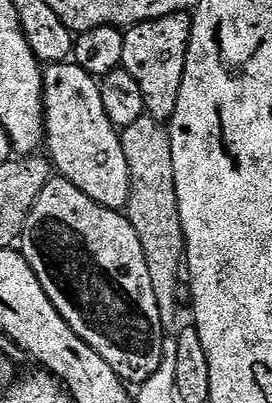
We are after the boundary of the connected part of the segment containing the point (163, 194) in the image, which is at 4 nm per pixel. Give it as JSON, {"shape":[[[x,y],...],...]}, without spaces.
{"shape":[[[144,116],[122,131],[124,152],[131,172],[131,198],[125,213],[145,248],[161,316],[165,320],[171,320],[175,314],[175,301],[179,298],[179,273],[182,275],[185,270],[187,241],[179,215],[171,135],[166,125],[158,124],[163,125],[154,117]]]}

